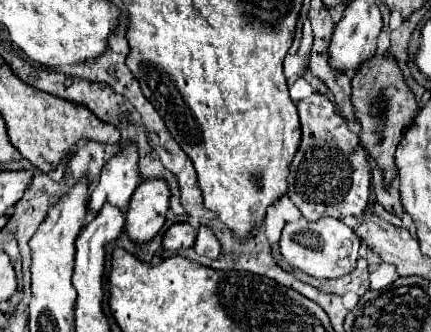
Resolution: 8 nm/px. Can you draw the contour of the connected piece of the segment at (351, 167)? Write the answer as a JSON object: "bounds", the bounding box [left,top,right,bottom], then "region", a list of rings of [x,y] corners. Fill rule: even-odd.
{"bounds":[289,94,369,222],"region":[[[313,94],[297,104],[303,140],[289,166],[289,198],[301,214],[315,222],[319,218],[363,216],[369,198],[369,162],[359,136],[349,132],[347,120],[335,112],[335,106],[323,96]]]}

